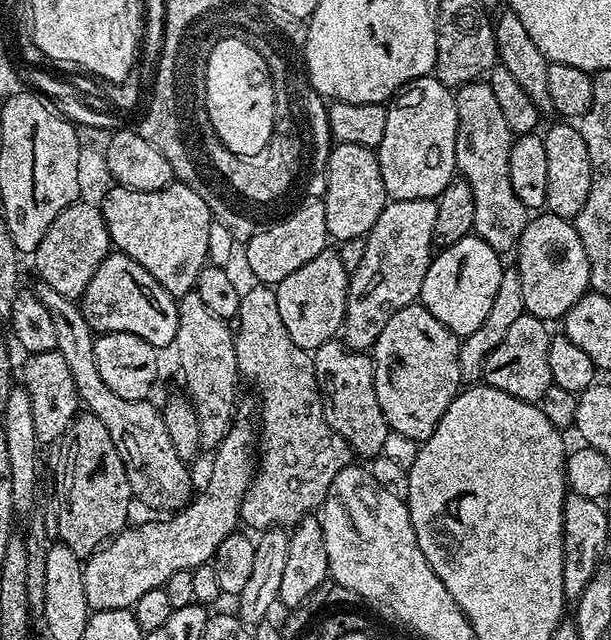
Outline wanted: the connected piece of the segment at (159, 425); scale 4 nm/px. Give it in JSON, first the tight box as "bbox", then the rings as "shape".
{"bbox":[34,281,193,512],"shape":[[[36,281],[34,285],[34,294],[49,308],[49,316],[53,316],[53,328],[57,328],[55,349],[65,356],[65,364],[69,364],[69,372],[73,372],[80,403],[109,428],[109,436],[113,436],[117,444],[117,452],[125,464],[125,476],[129,476],[132,499],[151,510],[163,510],[159,512],[182,510],[193,497],[191,478],[187,475],[189,466],[177,456],[177,448],[173,448],[162,409],[151,400],[125,400],[125,396],[117,396],[117,392],[101,380],[101,372],[97,372],[96,335],[85,320],[82,305],[76,299],[61,296],[61,292],[49,288],[49,284]]]}

